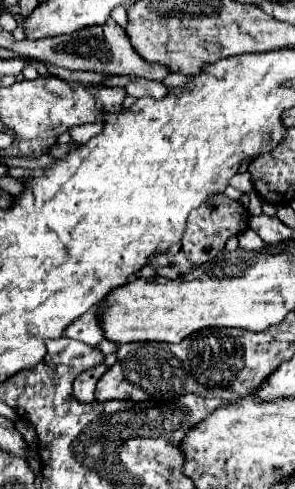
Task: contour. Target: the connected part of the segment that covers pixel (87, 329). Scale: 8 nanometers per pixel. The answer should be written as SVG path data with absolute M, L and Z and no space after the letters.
M97 306L89 308L83 316L79 316L79 318L65 330L65 336L67 336L67 338L73 338L73 340L79 340L79 342L85 342L85 344L89 344L89 346L97 346L97 344L103 340L103 330L99 328L95 310L97 310Z

